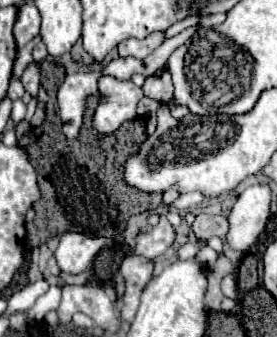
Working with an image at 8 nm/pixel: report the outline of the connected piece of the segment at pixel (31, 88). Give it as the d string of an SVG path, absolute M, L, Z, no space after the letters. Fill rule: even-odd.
M30 62L26 66L26 70L22 74L22 84L32 96L36 96L38 86L40 86L40 64L38 62Z

